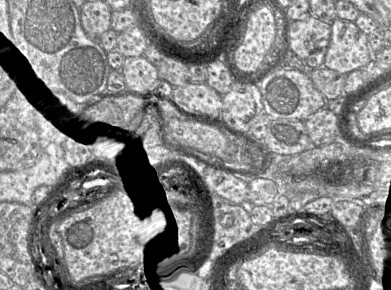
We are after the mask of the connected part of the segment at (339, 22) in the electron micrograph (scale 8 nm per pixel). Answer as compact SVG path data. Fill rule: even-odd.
M336 18L331 23L331 36L323 66L347 75L363 69L372 59L367 35L355 22Z

